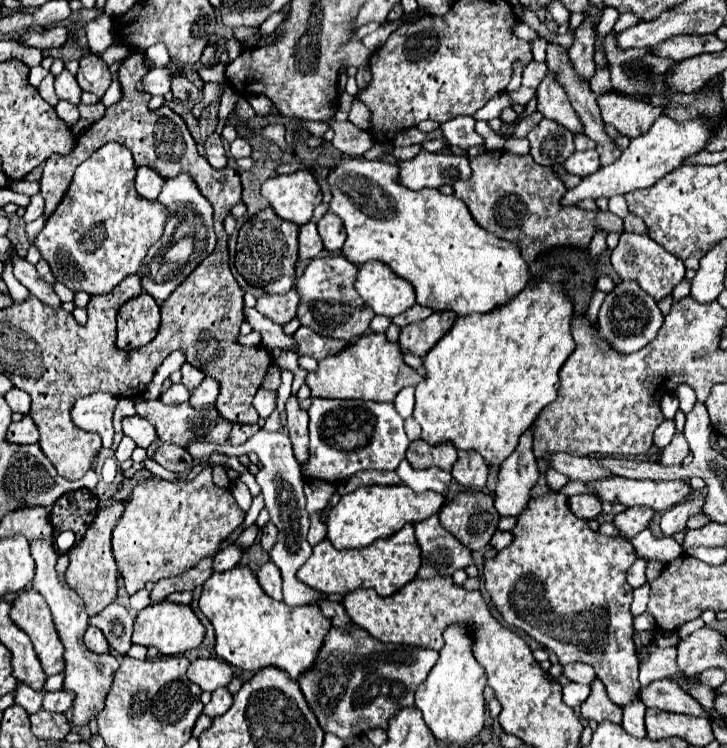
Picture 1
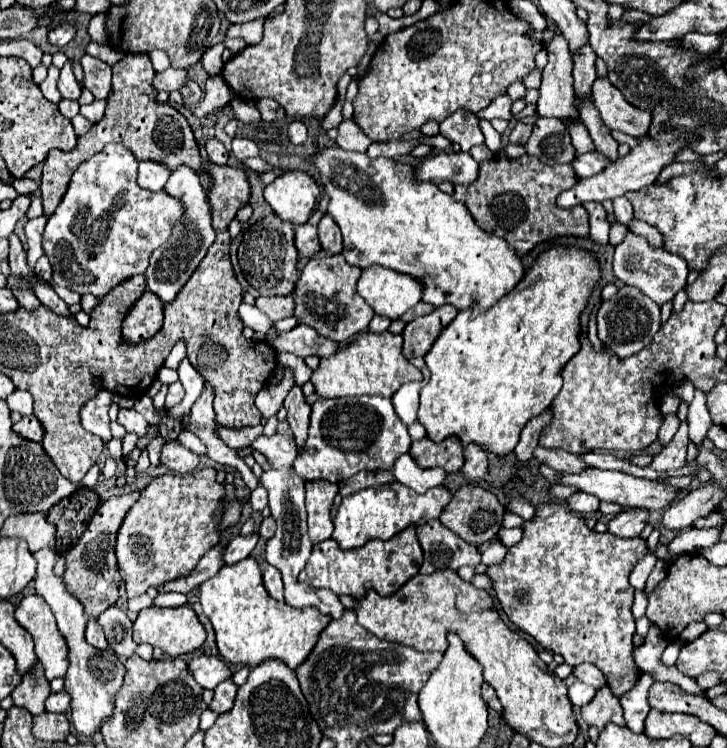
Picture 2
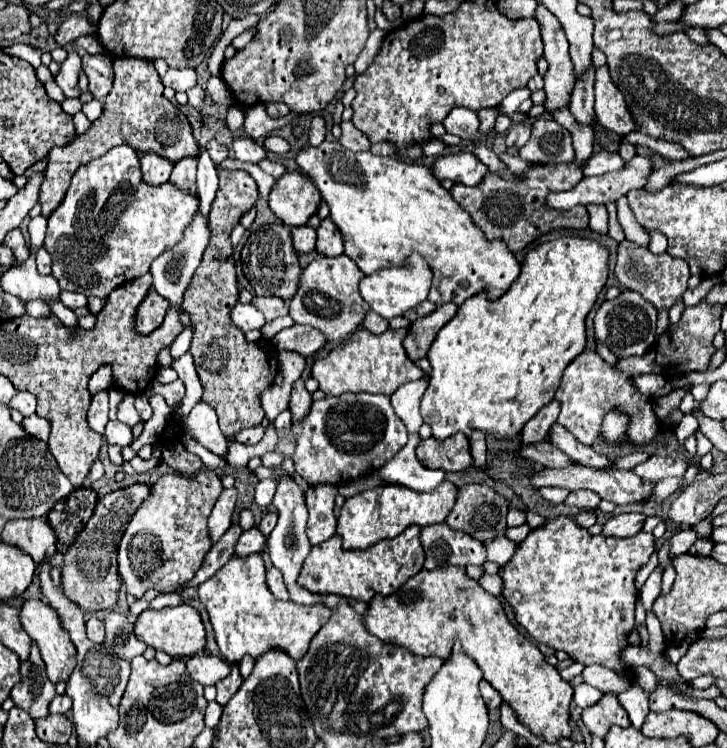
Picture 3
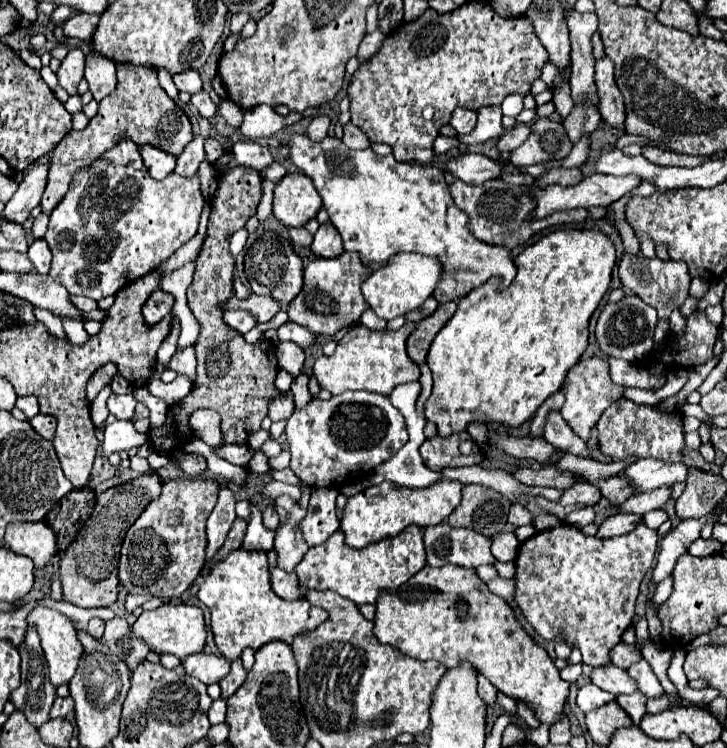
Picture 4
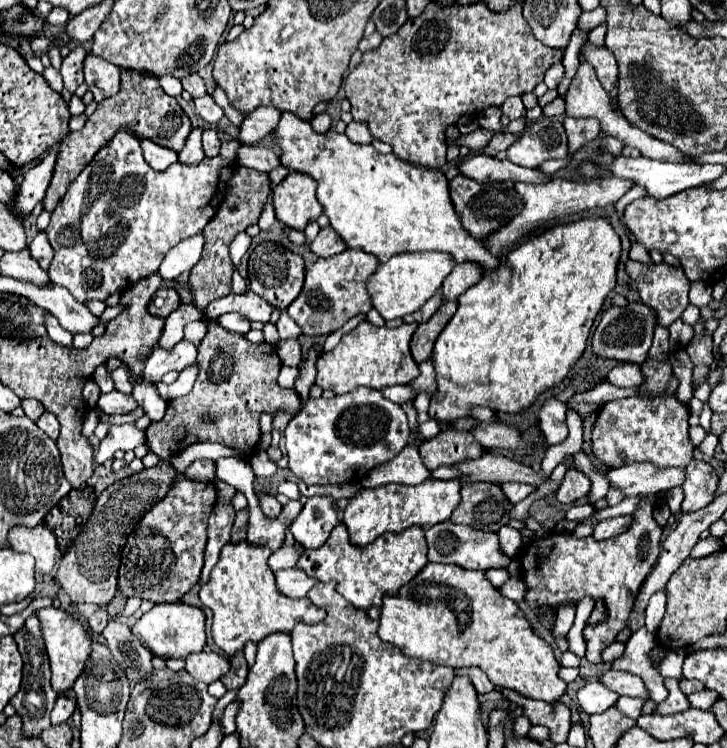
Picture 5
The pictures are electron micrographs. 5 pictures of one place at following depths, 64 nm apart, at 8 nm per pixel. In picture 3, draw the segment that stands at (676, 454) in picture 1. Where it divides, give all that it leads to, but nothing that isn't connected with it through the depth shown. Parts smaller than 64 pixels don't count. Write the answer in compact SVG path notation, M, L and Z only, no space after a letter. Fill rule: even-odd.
M686 414L684 418L682 418L682 422L676 426L676 440L682 444L690 434L694 434L698 430L698 420L694 418L694 416L690 416L690 414ZM664 454L664 456L650 456L646 462L638 464L632 468L632 472L636 476L640 476L642 480L648 480L652 484L660 482L662 478L682 478L688 470L688 462L682 456L672 456L672 454Z

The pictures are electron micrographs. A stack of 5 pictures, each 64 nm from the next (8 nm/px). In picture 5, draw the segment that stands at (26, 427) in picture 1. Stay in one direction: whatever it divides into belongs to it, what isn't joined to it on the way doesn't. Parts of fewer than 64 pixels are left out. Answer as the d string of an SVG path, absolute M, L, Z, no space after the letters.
M44 412L44 416L40 416L40 420L36 420L38 428L42 428L52 440L56 440L56 436L60 434L60 422L56 416L52 416L52 412Z

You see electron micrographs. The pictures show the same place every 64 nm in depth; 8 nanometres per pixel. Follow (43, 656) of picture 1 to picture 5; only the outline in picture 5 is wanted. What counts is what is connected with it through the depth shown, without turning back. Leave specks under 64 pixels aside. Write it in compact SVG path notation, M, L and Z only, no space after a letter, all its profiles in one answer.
M42 608L36 612L36 616L42 622L42 634L46 642L46 652L50 658L52 668L52 688L58 696L64 696L68 690L72 690L72 684L76 682L76 676L84 672L84 664L88 656L92 654L92 636L86 632L86 628L66 610L62 608Z

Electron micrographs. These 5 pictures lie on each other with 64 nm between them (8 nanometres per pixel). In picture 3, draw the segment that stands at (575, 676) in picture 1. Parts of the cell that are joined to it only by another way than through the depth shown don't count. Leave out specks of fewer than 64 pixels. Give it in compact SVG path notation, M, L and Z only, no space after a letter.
M596 664L586 666L582 676L588 684L592 684L594 688L598 688L602 692L620 694L620 692L626 692L632 686L632 682L626 676L622 676L620 672L604 668L604 666L596 666Z

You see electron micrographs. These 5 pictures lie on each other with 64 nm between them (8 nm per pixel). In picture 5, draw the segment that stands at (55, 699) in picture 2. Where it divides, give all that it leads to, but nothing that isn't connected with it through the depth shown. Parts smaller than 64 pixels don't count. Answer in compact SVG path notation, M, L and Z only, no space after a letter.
M58 698L54 704L54 710L52 710L52 724L56 726L56 724L68 722L74 708L76 708L76 704L70 698Z

